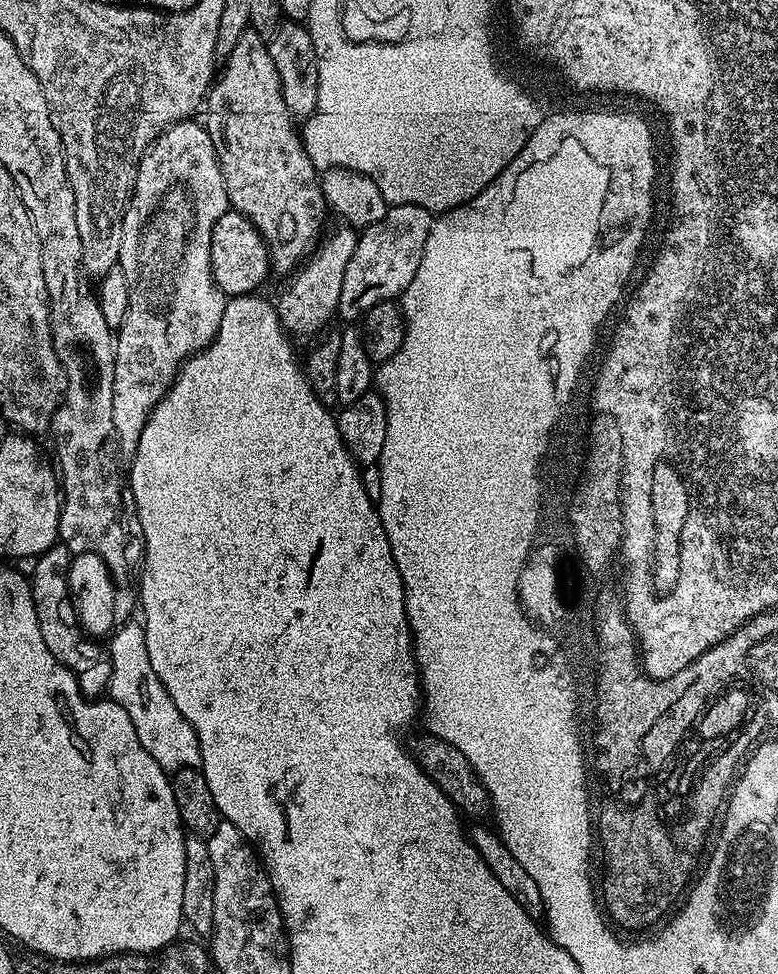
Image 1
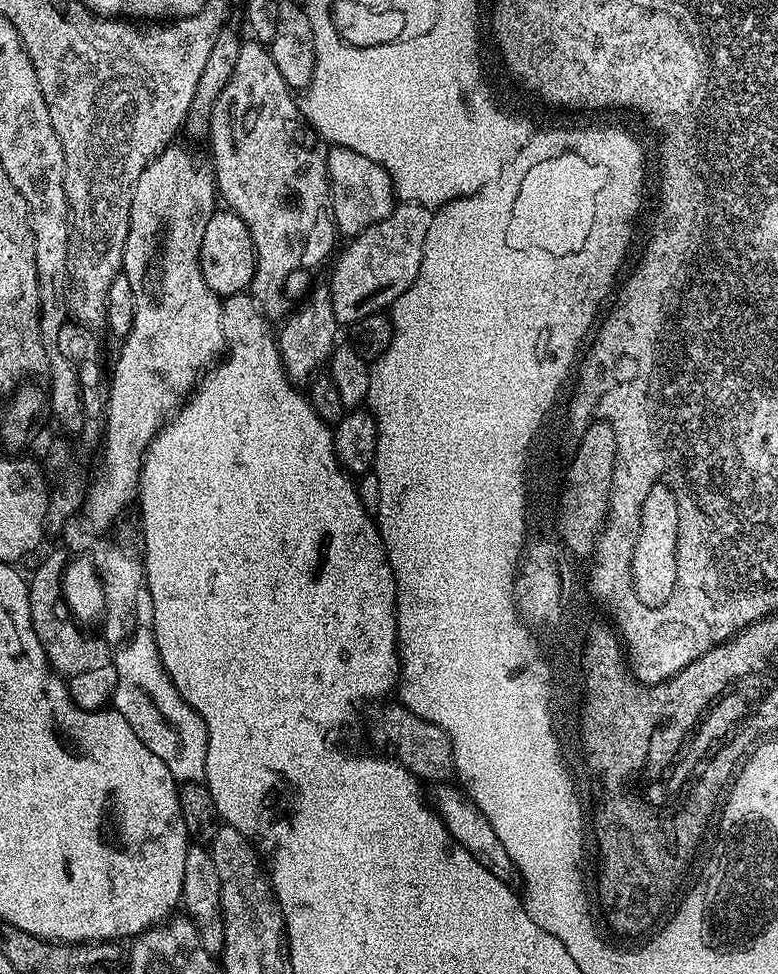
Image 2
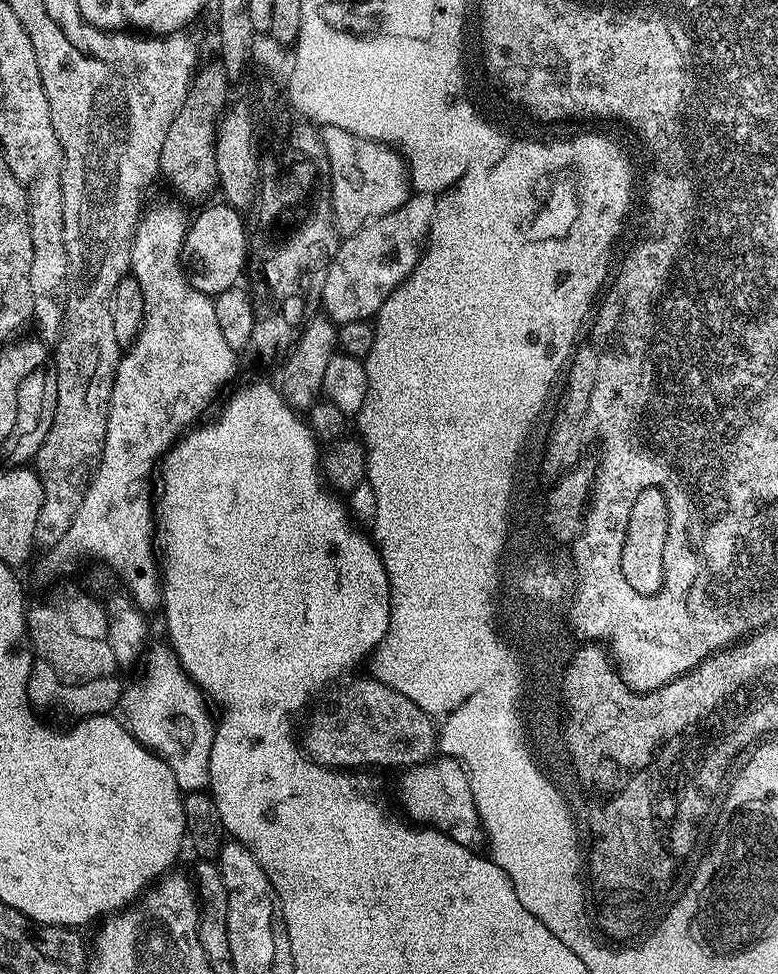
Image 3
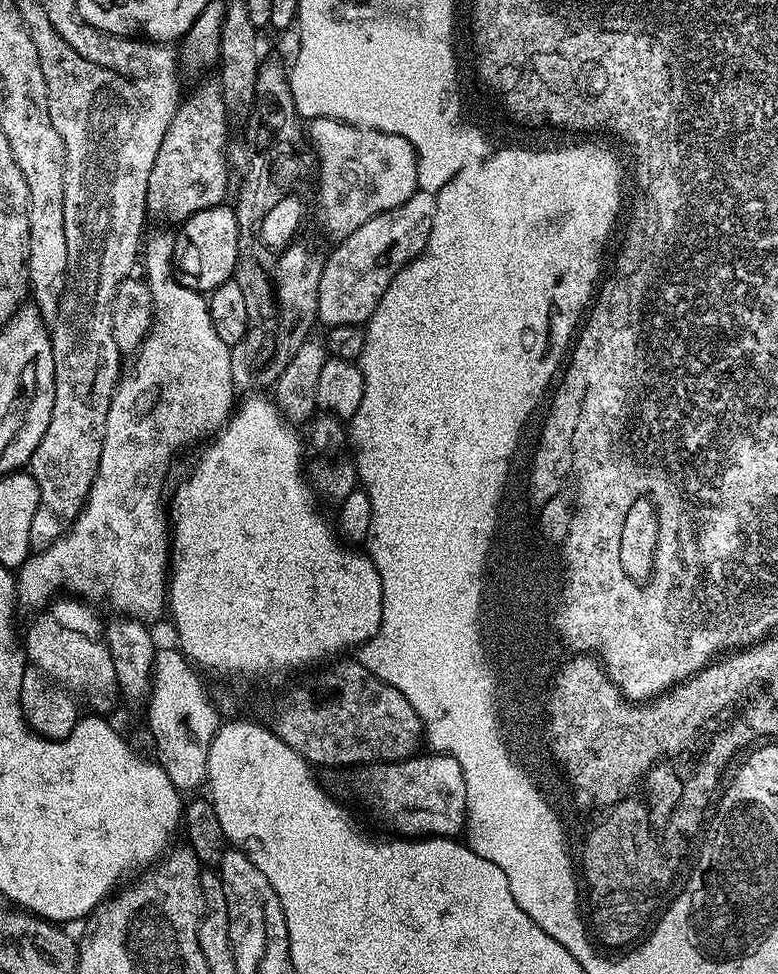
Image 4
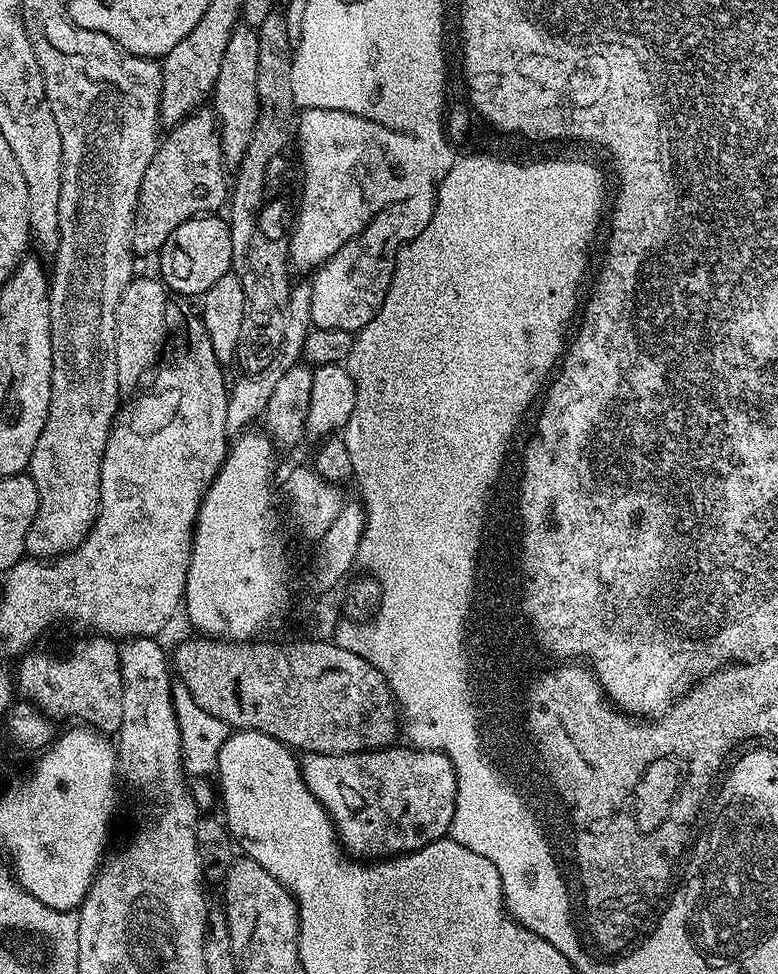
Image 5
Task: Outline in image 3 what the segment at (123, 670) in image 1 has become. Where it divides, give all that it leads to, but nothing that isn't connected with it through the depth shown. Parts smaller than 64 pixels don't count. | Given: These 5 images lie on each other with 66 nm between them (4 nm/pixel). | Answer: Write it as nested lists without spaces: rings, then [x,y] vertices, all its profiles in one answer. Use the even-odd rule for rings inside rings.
[[[149,643],[143,664],[144,669],[124,684],[119,706],[119,711],[124,712],[123,723],[128,725],[134,739],[152,749],[166,766],[170,766],[181,793],[205,791],[210,778],[210,750],[216,733],[214,716],[208,713],[206,698],[184,675],[167,643]]]

